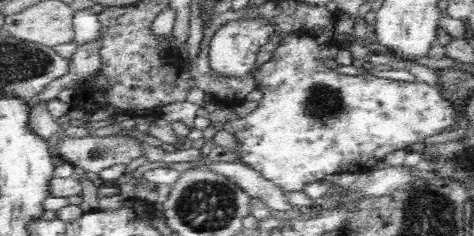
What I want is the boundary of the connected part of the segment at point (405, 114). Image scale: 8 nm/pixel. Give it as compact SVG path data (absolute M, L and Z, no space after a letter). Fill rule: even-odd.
M264 21L228 24L212 38L209 60L211 68L223 76L240 78L253 74L256 77L256 88L262 92L258 107L244 118L233 115L223 130L236 138L238 148L234 154L238 160L282 191L300 191L303 186L323 180L328 174L367 171L390 152L405 149L452 126L453 106L441 98L436 86L421 81L378 78L369 73L341 75L334 70L334 65L322 59L320 46L308 34L287 35L274 50L272 58L257 68L257 52L270 40L272 32L274 27Z

